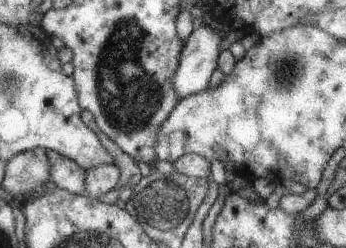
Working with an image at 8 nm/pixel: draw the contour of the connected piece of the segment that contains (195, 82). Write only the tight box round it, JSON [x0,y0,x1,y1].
[171,25,223,99]

